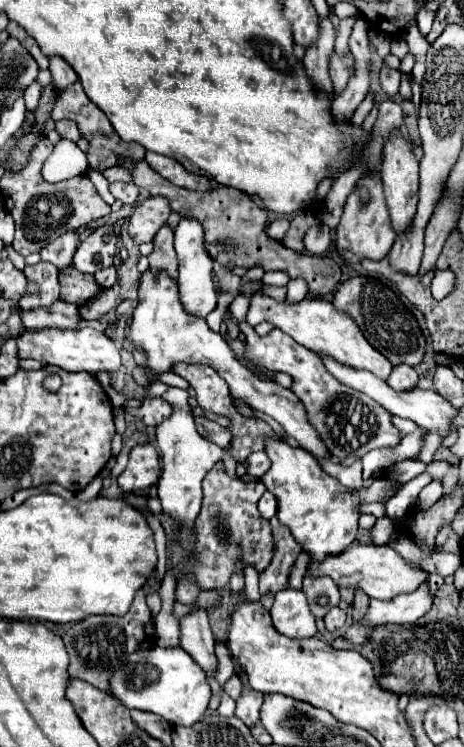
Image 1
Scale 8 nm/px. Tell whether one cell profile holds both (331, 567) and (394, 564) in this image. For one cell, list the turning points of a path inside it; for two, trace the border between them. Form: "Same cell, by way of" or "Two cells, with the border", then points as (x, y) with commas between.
Same cell, by way of (388, 561)

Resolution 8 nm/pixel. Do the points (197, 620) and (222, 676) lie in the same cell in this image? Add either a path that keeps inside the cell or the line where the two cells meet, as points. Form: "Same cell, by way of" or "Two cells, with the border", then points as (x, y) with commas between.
Two cells, with the border (214, 678), (215, 670), (217, 667), (217, 657), (215, 654), (215, 646), (217, 644)

